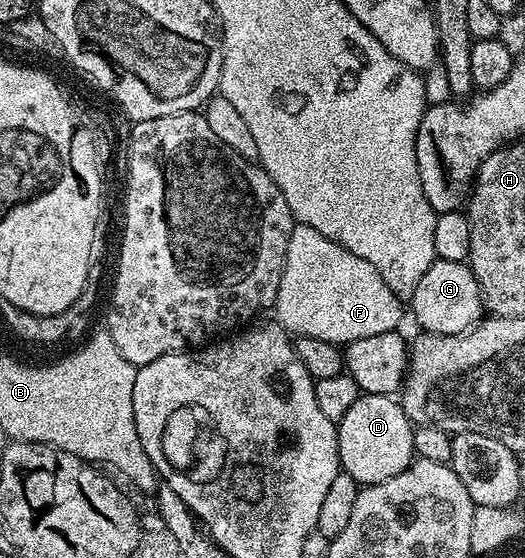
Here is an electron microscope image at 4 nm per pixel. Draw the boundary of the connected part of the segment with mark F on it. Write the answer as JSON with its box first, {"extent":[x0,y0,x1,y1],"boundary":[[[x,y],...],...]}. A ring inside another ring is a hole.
{"extent":[272,223,404,345],"boundary":[[[299,223],[294,226],[292,237],[288,237],[288,253],[284,261],[284,273],[280,277],[280,289],[272,308],[273,314],[278,314],[276,316],[277,322],[285,327],[291,336],[316,337],[320,341],[328,341],[335,345],[360,341],[364,337],[376,337],[376,333],[388,333],[389,331],[398,331],[401,328],[402,307],[404,311],[403,300],[398,299],[396,293],[392,293],[392,289],[388,289],[388,285],[384,285],[384,277],[380,277],[380,273],[376,273],[376,269],[371,263],[364,261],[364,257],[356,257],[356,253],[344,249],[344,245],[340,245],[336,241],[328,241],[328,237],[324,237],[324,233],[316,233],[316,229],[312,229],[308,225]]]}

